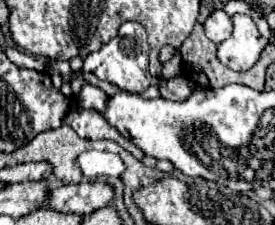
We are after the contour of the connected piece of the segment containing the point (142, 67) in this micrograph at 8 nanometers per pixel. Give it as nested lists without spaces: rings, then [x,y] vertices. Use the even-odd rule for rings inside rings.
[[[126,21],[126,23],[122,23],[122,27],[120,27],[120,31],[114,39],[110,39],[106,45],[102,45],[98,51],[90,53],[84,59],[82,71],[94,73],[98,79],[108,81],[108,83],[120,87],[122,91],[142,93],[150,85],[150,79],[148,79],[148,49],[150,47],[146,43],[146,29],[136,21]]]

